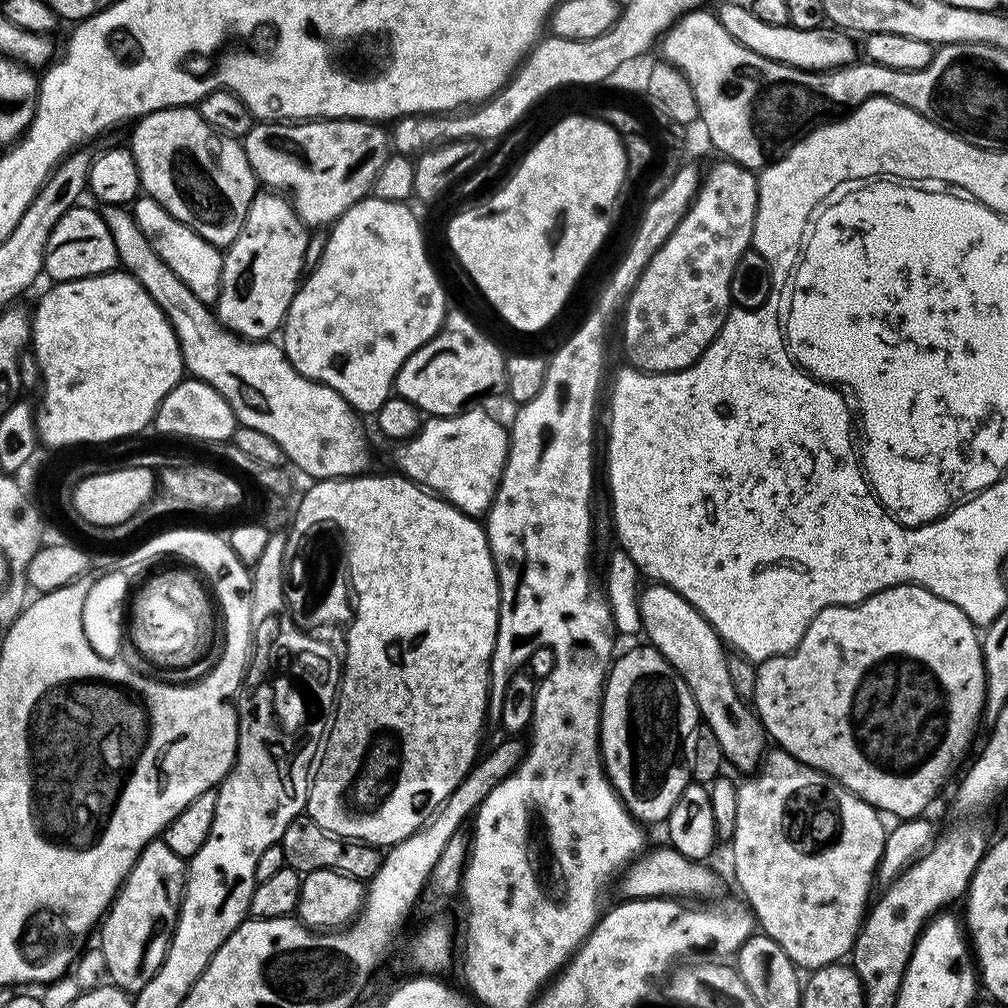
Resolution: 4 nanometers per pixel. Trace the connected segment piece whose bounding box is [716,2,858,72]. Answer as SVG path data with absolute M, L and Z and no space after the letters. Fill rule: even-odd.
M728 2L716 10L716 15L725 26L727 33L740 44L760 57L770 58L779 64L792 68L806 69L808 72L833 71L851 65L858 56L855 40L841 29L821 26L814 30L798 30L792 25L770 26L754 15L749 7ZM857 52L857 56L856 56ZM856 56L856 57L855 57Z

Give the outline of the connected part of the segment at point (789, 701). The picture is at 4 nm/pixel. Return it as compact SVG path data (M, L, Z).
M895 584L893 588L882 590L861 604L839 604L833 608L823 608L810 622L802 642L794 651L784 656L772 656L768 660L759 661L756 669L756 690L754 693L754 711L760 717L765 733L777 740L779 747L788 752L798 762L837 780L843 788L849 788L856 796L861 796L867 804L881 813L893 812L896 818L916 818L928 808L928 803L940 792L940 787L948 780L948 775L956 768L956 763L964 756L964 751L972 744L972 735L976 727L982 724L984 711L984 655L980 649L981 633L976 625L970 622L954 602L946 602L946 598L938 598L938 594L930 594L917 584Z

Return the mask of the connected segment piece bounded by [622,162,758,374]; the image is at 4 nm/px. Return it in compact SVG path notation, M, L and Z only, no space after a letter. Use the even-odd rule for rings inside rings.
M722 162L703 177L700 189L688 211L678 221L666 240L648 261L636 287L627 297L627 307L622 312L624 322L624 356L629 365L649 374L681 372L691 366L714 342L722 330L730 309L730 274L738 266L738 258L749 251L752 231L756 221L758 194L757 177L740 164Z

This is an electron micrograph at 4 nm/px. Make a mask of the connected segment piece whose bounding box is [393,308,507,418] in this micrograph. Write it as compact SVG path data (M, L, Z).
M454 308L445 316L435 338L403 363L393 387L397 395L406 398L429 417L457 416L476 396L494 388L502 390L507 387L506 360L503 349L490 338L482 338L481 333L474 330Z

